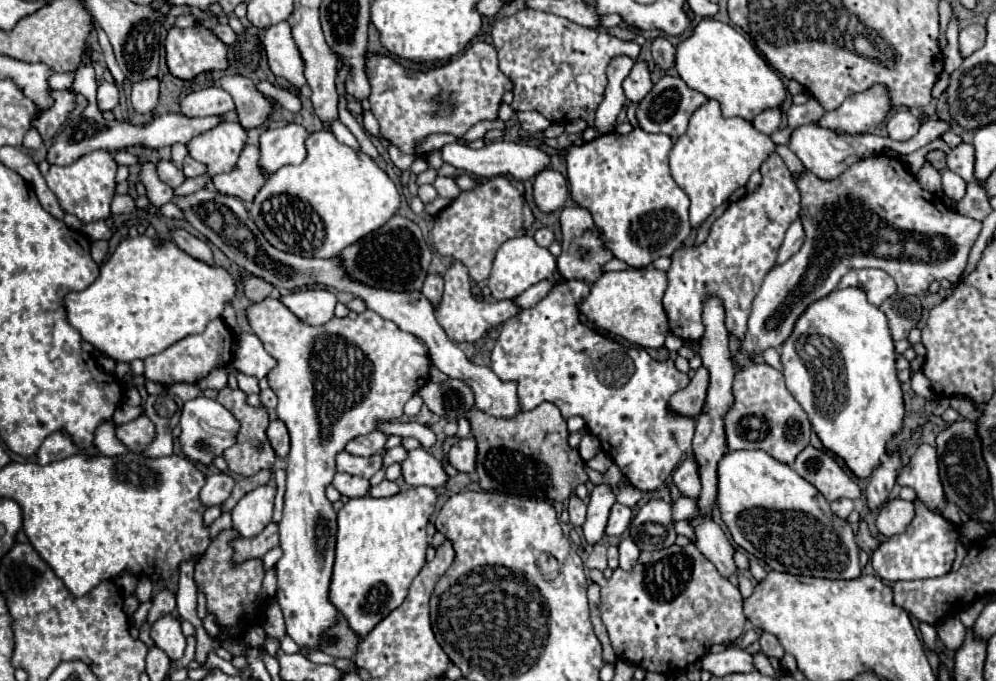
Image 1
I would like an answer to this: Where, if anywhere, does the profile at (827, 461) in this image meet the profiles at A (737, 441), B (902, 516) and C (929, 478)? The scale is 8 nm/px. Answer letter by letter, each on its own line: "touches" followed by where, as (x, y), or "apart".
A: touches (799, 453)
B: apart
C: apart

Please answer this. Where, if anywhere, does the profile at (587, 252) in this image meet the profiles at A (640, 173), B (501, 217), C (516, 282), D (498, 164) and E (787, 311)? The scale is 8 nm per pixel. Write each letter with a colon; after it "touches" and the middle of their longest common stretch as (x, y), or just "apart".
A: touches (596, 227)
B: apart
C: touches (556, 267)
D: apart
E: apart

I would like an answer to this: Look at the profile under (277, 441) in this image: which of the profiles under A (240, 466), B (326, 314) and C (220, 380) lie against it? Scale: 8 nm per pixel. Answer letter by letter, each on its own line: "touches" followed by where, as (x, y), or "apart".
A: touches (268, 440)
B: apart
C: apart

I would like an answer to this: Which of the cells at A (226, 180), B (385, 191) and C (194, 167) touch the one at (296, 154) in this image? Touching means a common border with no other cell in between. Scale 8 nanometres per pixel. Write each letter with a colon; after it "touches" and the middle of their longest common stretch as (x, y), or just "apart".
A: touches (258, 164)
B: touches (293, 164)
C: apart

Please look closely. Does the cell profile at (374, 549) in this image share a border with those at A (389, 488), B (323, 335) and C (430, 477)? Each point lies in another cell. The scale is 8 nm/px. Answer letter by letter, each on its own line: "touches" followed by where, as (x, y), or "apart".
A: touches (386, 496)
B: touches (332, 568)
C: touches (427, 486)

